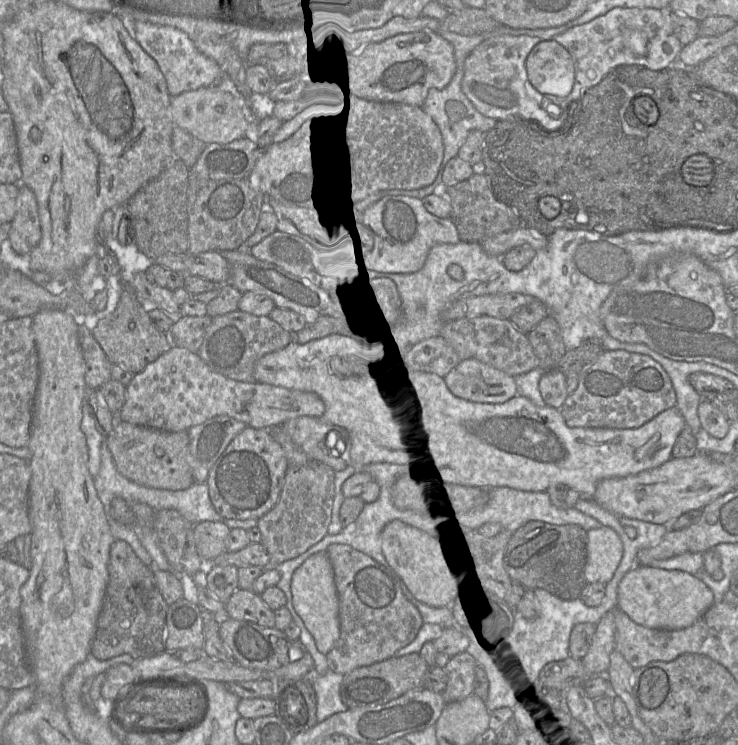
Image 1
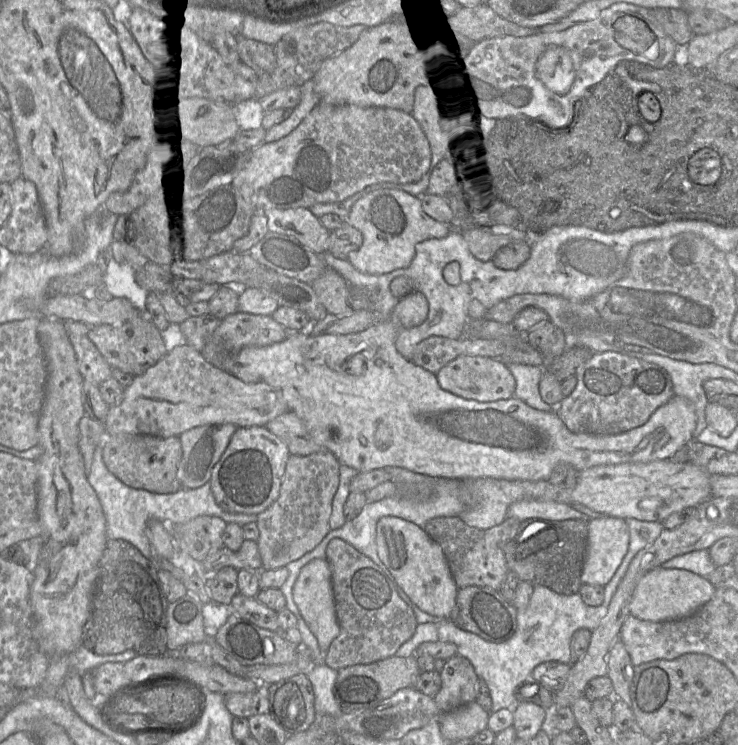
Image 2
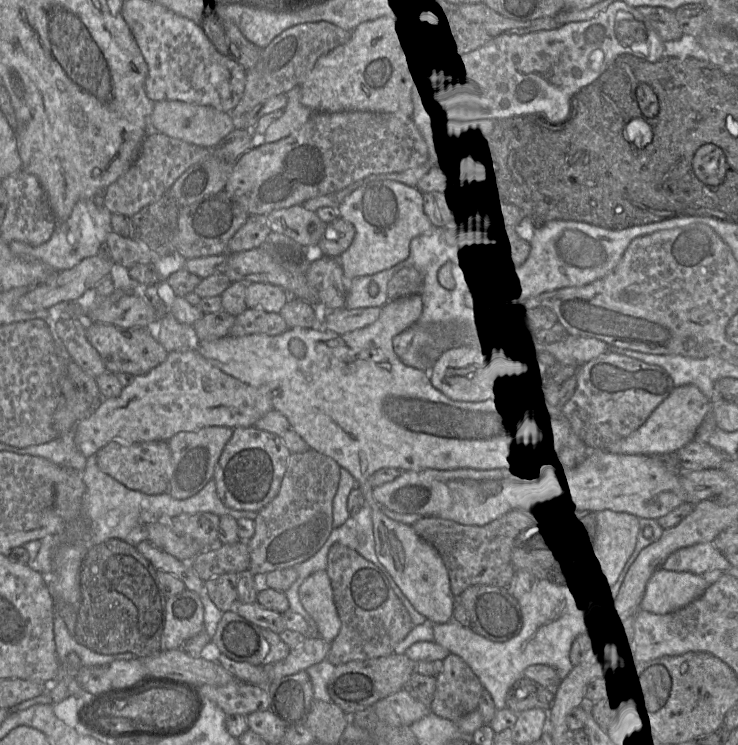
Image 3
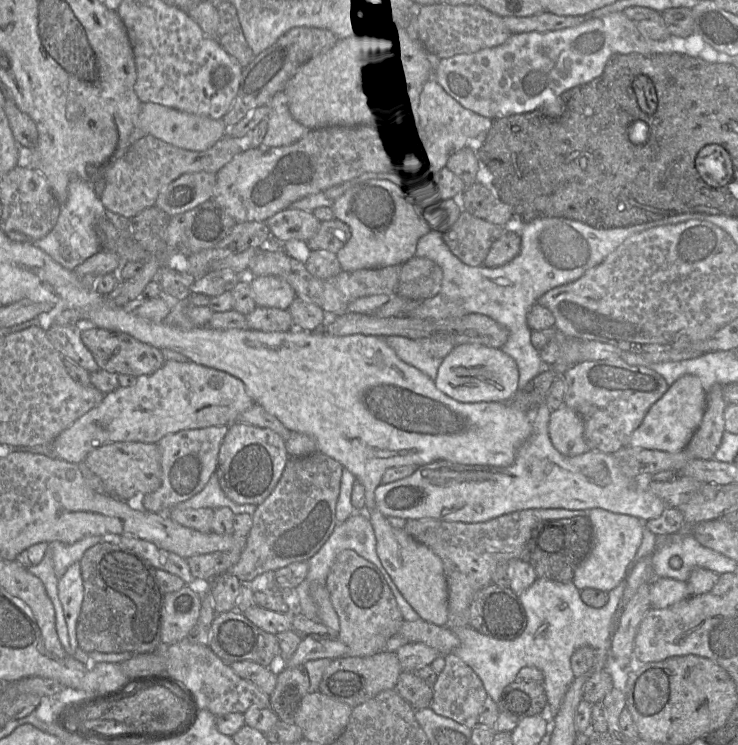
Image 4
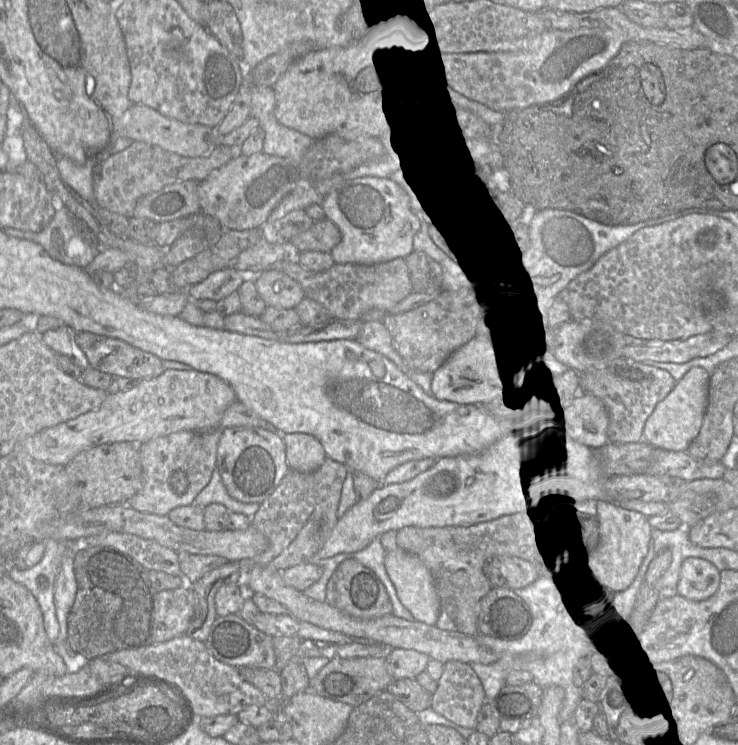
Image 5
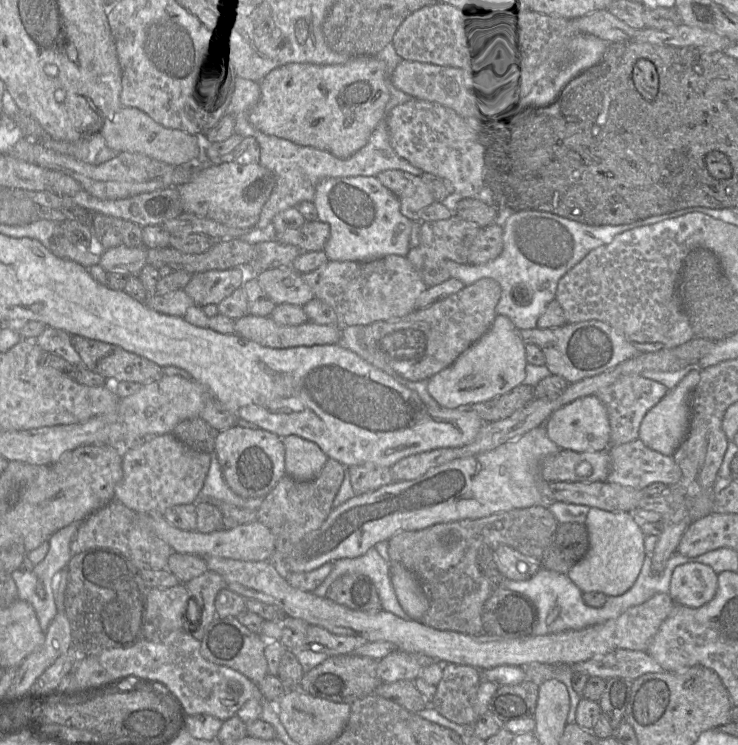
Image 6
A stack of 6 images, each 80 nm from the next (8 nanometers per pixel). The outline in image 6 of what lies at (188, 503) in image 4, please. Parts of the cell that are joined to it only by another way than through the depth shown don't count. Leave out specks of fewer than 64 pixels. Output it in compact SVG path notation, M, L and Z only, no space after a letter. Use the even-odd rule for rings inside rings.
M214 451L211 453L210 467L204 485L194 503L196 505L208 500L220 500L241 508L258 510L263 497L244 498L234 493L224 480L218 458Z

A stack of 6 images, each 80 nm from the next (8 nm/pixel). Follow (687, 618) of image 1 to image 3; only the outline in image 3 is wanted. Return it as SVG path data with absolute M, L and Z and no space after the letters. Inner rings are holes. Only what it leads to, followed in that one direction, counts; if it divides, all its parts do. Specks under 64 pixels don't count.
M659 568L646 585L639 609L654 614L670 613L701 596L708 586L701 575Z

